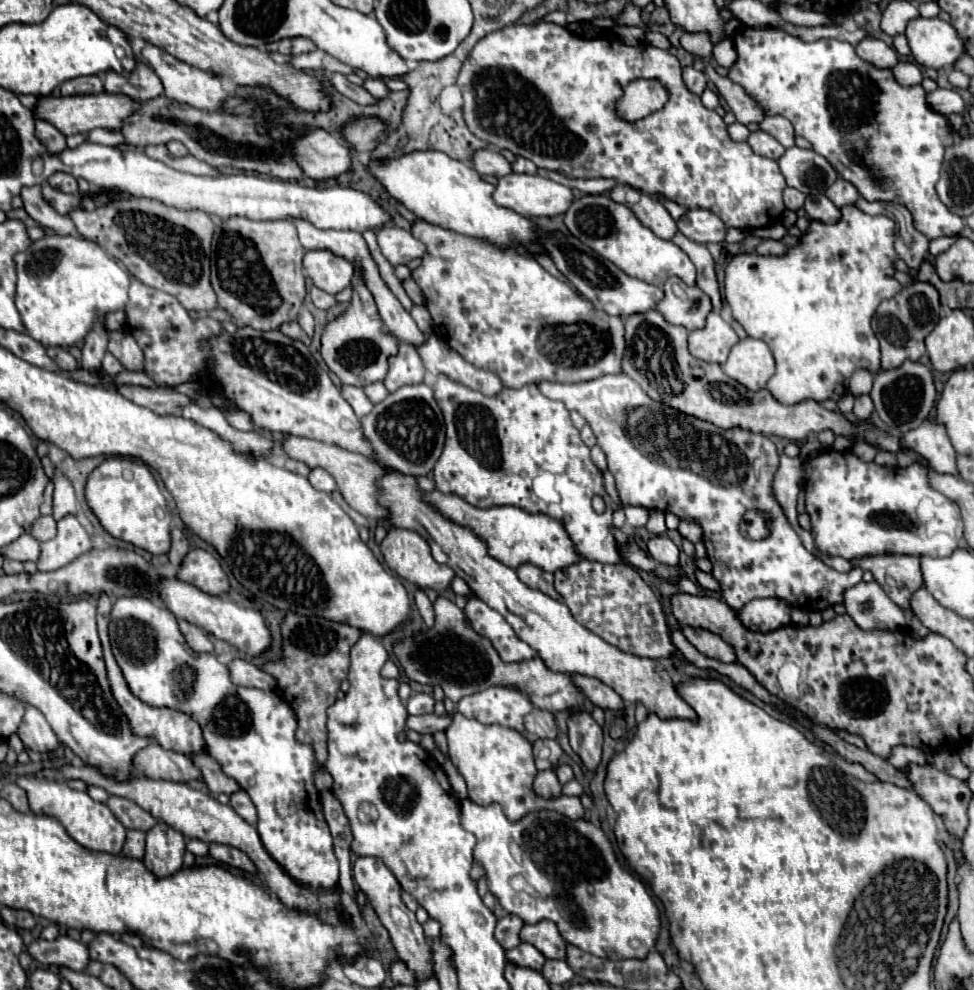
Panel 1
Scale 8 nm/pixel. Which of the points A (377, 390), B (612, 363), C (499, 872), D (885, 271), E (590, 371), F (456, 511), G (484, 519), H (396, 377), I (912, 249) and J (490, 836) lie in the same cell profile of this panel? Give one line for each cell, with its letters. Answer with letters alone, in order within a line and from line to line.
A
B E
C J
D
F G
H
I

